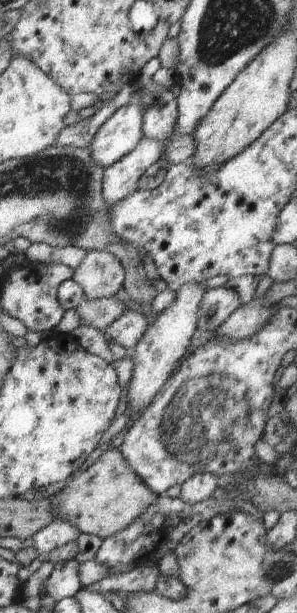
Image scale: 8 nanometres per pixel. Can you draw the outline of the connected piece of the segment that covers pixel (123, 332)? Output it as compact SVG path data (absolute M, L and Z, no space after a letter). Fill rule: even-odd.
M126 311L104 330L107 343L116 343L126 350L134 348L148 328L149 322L138 311Z

